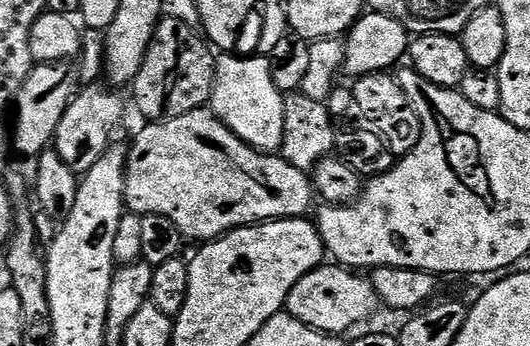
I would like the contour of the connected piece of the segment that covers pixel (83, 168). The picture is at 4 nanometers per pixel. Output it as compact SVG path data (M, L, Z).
M105 86L99 87L82 87L70 99L52 142L52 147L59 158L63 158L63 163L71 166L71 170L78 174L91 170L91 166L95 166L95 162L103 156L114 141L113 131L120 126L121 115L125 112L125 104L117 97L120 95L116 91Z

